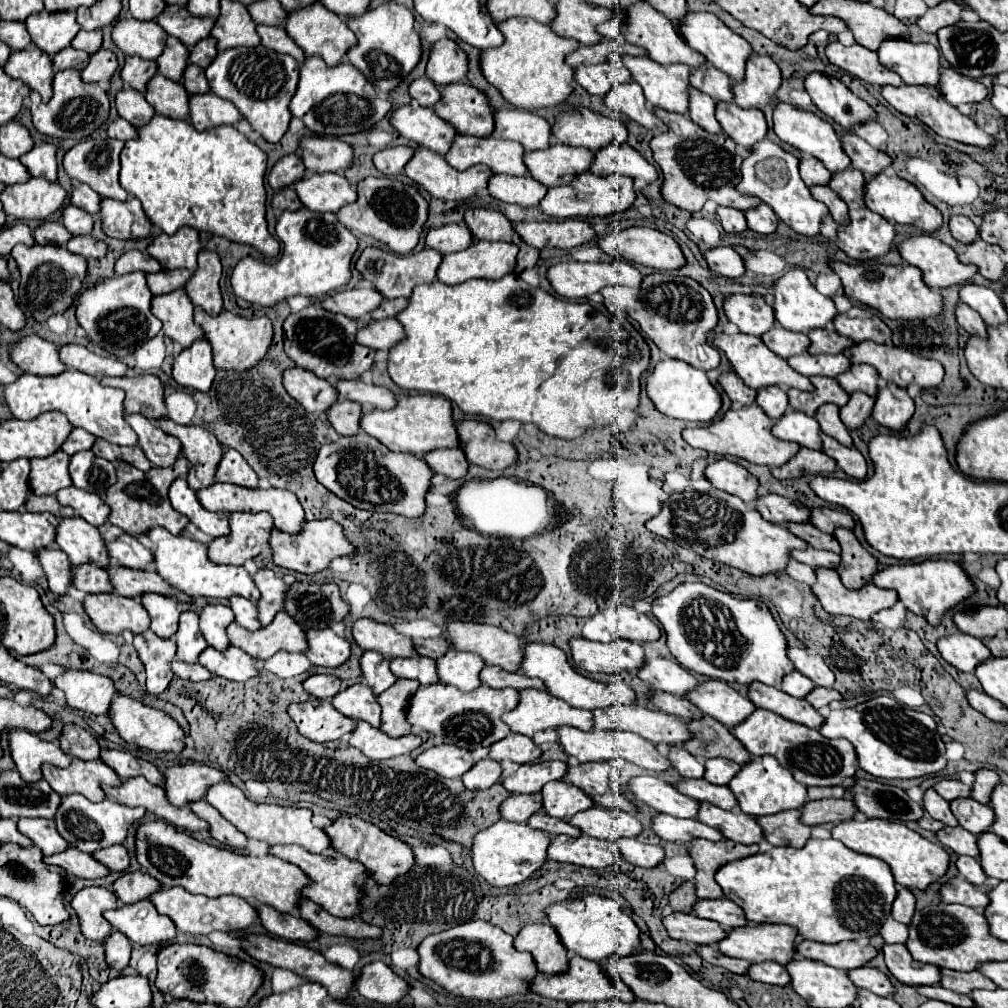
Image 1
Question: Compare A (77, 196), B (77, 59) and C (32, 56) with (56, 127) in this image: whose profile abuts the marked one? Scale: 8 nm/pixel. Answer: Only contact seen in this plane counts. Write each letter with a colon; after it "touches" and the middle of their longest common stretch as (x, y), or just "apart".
A: apart
B: touches (68, 68)
C: touches (51, 87)

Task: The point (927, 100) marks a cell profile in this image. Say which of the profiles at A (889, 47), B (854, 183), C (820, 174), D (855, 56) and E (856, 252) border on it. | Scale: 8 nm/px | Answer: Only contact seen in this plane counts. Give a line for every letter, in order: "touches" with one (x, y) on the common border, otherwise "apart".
A: touches (918, 85)
B: apart
C: apart
D: touches (892, 85)
E: apart

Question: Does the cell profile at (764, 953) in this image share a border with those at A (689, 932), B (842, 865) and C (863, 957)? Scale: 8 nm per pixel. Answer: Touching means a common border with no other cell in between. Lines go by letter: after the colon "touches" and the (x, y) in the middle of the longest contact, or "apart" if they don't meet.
A: touches (724, 939)
B: touches (780, 923)
C: touches (796, 948)

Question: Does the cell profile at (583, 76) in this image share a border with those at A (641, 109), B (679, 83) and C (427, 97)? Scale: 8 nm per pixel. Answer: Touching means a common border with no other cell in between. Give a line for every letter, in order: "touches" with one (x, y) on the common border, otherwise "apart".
A: touches (615, 85)
B: touches (622, 66)
C: apart

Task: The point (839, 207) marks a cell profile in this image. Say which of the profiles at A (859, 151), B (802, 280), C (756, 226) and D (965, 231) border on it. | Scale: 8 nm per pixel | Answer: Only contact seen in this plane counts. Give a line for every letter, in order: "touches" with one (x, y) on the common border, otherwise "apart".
A: apart
B: apart
C: apart
D: apart

